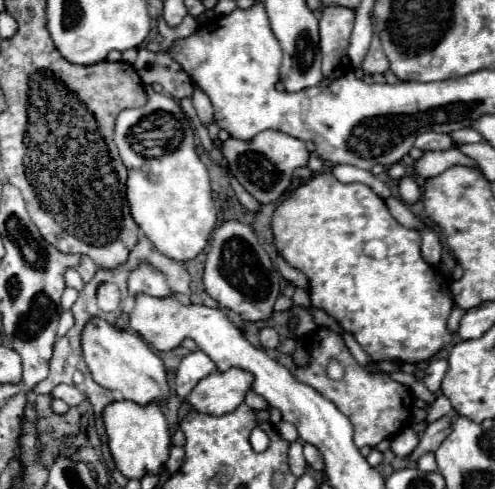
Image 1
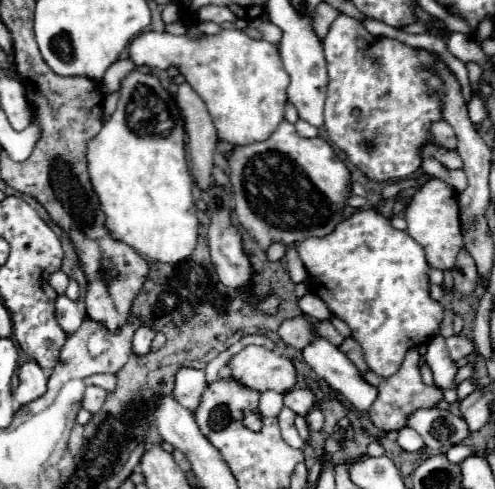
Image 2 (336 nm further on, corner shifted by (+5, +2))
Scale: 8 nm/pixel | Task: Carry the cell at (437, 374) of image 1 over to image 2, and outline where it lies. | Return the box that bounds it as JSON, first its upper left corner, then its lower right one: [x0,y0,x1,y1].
[446,336,474,360]

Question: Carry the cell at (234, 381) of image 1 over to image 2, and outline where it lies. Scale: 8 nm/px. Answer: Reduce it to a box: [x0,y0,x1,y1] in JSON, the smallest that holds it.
[228,346,296,392]

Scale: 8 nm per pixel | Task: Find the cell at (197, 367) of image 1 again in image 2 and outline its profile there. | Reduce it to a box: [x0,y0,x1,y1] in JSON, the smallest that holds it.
[172,368,206,410]

